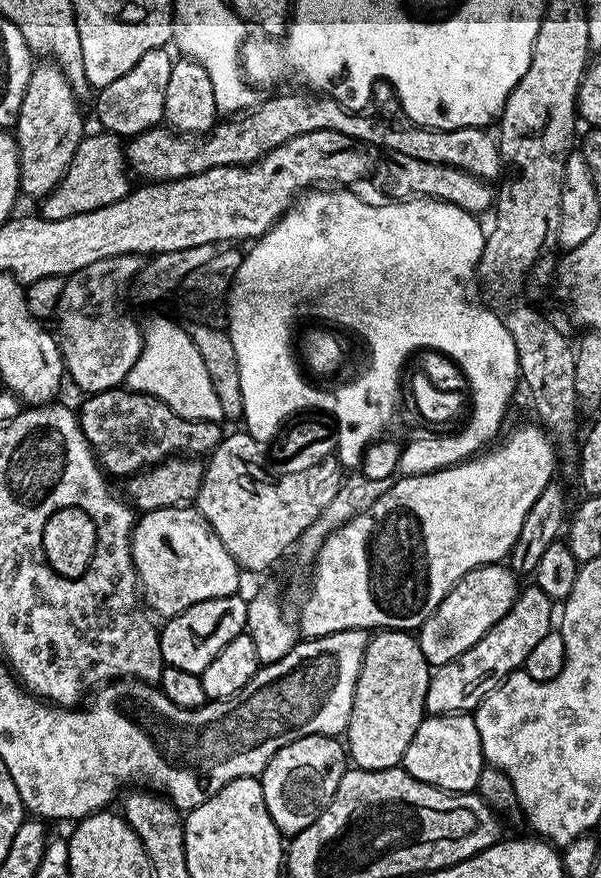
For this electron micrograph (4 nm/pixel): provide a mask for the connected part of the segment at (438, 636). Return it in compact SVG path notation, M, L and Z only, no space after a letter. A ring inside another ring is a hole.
M507 563L483 564L470 570L459 582L442 598L438 610L426 618L426 622L418 629L418 639L422 646L422 654L426 662L438 669L446 662L454 662L458 654L466 654L474 642L478 642L508 613L510 606L514 606L518 595L516 588L517 573L508 567Z

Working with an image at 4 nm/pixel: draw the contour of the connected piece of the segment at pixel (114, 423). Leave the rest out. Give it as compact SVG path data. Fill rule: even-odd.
M121 386L93 392L83 399L84 405L78 408L80 429L100 467L113 477L126 478L172 457L207 457L222 439L221 425L217 421L182 418L174 414L166 402L147 396L145 392L134 392Z

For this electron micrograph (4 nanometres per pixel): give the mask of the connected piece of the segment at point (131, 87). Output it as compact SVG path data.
M155 48L150 50L150 54L142 54L142 58L134 62L134 67L122 74L122 78L95 93L96 120L103 131L131 138L148 128L157 127L164 120L166 86L170 82L170 70L174 63L173 57L168 57L166 53L164 48Z

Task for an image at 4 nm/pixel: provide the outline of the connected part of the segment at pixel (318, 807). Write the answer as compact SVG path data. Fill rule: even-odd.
M335 736L298 738L273 754L259 781L266 798L266 806L281 837L291 838L298 835L310 826L310 822L314 822L314 818L320 816L321 810L330 802L334 790L338 790L338 782L342 782L345 771L346 748Z

